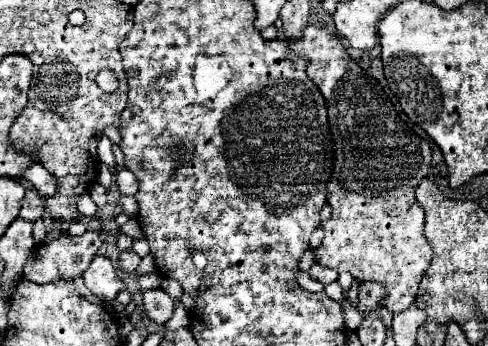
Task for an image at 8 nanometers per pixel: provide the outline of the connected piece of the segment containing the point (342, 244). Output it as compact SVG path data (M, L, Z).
M308 25L302 39L290 43L290 47L294 53L310 59L306 73L326 99L334 143L334 167L332 177L326 183L326 201L332 207L332 217L322 225L324 239L314 249L316 263L332 267L338 273L348 271L358 281L380 281L388 287L388 299L384 301L388 311L400 313L404 309L410 309L414 305L420 279L432 259L432 245L424 237L424 211L414 197L420 179L430 173L430 143L418 137L400 119L376 79L350 59L334 33Z

